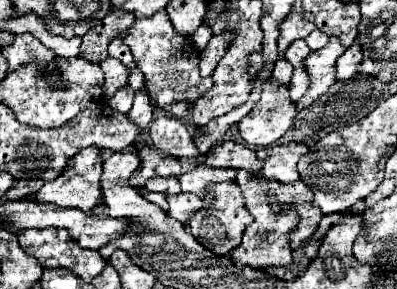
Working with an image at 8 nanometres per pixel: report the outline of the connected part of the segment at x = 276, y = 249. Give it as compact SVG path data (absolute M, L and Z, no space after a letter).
M237 170L235 182L239 184L245 206L255 218L253 224L249 224L243 232L241 244L231 250L231 258L237 262L237 266L251 266L251 268L265 268L265 266L287 266L291 264L291 246L289 246L289 234L299 224L299 212L295 206L285 206L281 210L275 210L267 196L267 178L263 178L259 172L251 170Z

